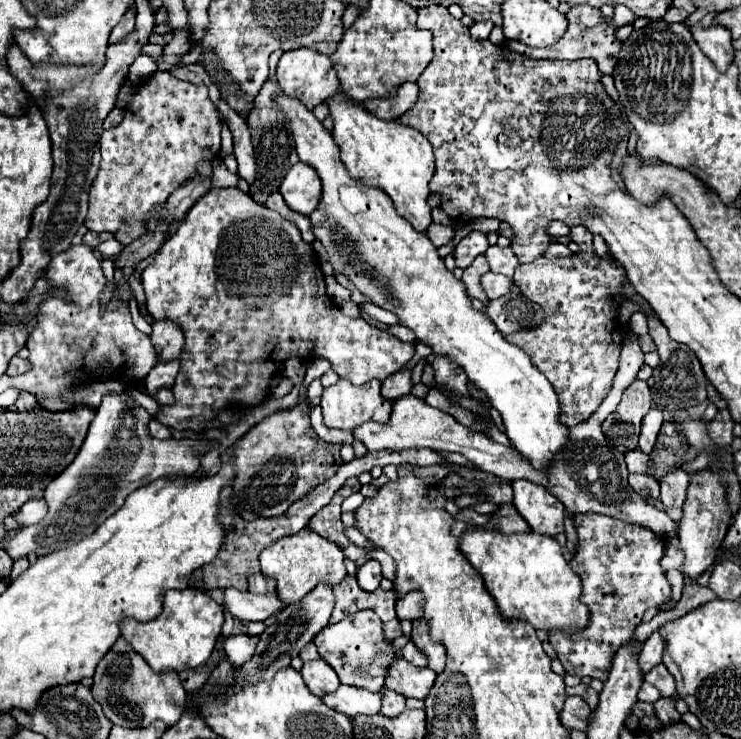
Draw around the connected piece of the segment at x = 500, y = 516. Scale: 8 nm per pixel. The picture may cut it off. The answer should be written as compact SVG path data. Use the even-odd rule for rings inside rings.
M511 503L501 505L493 517L495 517L497 525L505 533L523 533L523 531L529 531L529 525L523 521L523 517L517 513L517 509Z

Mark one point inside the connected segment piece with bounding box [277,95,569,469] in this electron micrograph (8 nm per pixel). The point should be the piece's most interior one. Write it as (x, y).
(398, 268)

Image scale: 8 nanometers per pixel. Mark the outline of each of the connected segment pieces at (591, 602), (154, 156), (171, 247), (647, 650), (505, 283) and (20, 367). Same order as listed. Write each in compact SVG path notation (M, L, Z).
M597 513L575 515L575 529L579 545L571 569L581 577L581 601L589 609L589 623L573 639L565 631L549 631L549 643L563 663L565 673L607 681L613 657L619 647L629 643L643 613L671 599L671 585L659 565L665 555L665 539L647 527Z
M155 73L149 77L139 91L133 95L123 121L103 131L101 135L101 167L89 193L89 213L85 227L95 233L113 233L121 245L129 245L141 237L143 215L149 213L157 203L165 203L167 197L185 183L185 179L197 173L199 161L211 161L221 151L221 123L213 103L207 97L205 85L193 85L175 79L171 73Z
M237 187L211 189L185 215L183 223L171 235L159 257L141 273L147 295L147 311L155 321L171 319L183 329L185 347L179 355L179 375L171 387L175 403L159 405L157 421L165 427L183 431L201 431L205 423L215 419L229 403L261 405L269 395L271 363L277 367L289 357L309 361L323 357L331 363L341 379L363 385L371 379L387 379L397 373L415 353L413 343L401 343L391 333L371 327L361 317L347 317L327 295L323 303L323 273L317 253L301 239L299 229L285 221L277 211L255 203Z
M657 631L645 641L643 651L639 653L639 669L641 669L643 675L645 675L651 667L655 667L655 665L661 663L661 655L663 655L663 649L665 649L663 643L665 643L665 641L661 641L661 635L659 635Z
M485 273L481 277L481 287L487 293L489 299L497 299L501 295L507 295L511 291L511 279L505 279L505 275L497 275L497 273Z
M13 357L11 363L9 363L9 369L7 369L7 375L19 375L19 373L25 373L29 369L31 369L31 363L27 359Z

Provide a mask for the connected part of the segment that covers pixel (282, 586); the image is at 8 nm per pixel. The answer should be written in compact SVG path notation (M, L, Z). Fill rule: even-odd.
M303 527L299 533L289 535L289 537L281 537L273 545L265 547L259 555L259 561L261 561L263 575L275 577L277 595L281 597L283 603L289 605L289 603L297 603L299 599L303 599L319 583L329 583L329 585L341 583L343 577L347 575L345 565L343 565L343 557L345 555L337 545L329 543L327 539L317 535L309 527Z

